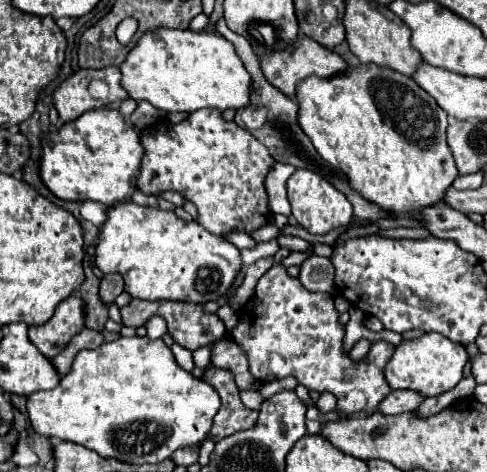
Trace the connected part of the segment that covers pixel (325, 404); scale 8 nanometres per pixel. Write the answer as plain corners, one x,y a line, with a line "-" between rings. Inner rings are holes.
324,391
324,393
320,395
320,399
316,401
316,405
318,405
320,413
328,413
328,411
334,411
334,409
336,409
336,397
334,397
332,393

